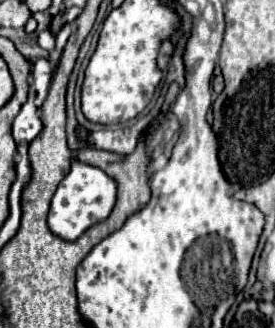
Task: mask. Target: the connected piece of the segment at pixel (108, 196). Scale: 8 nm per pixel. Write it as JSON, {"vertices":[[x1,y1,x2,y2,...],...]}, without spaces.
{"vertices":[[74,160,72,170,64,176,64,180,60,182,60,186,52,198,48,226,56,236,72,242,80,234,84,234,90,226,94,226,96,222,106,220,106,216,110,216,114,204,116,204,114,180,110,176,106,176,100,168]]}

